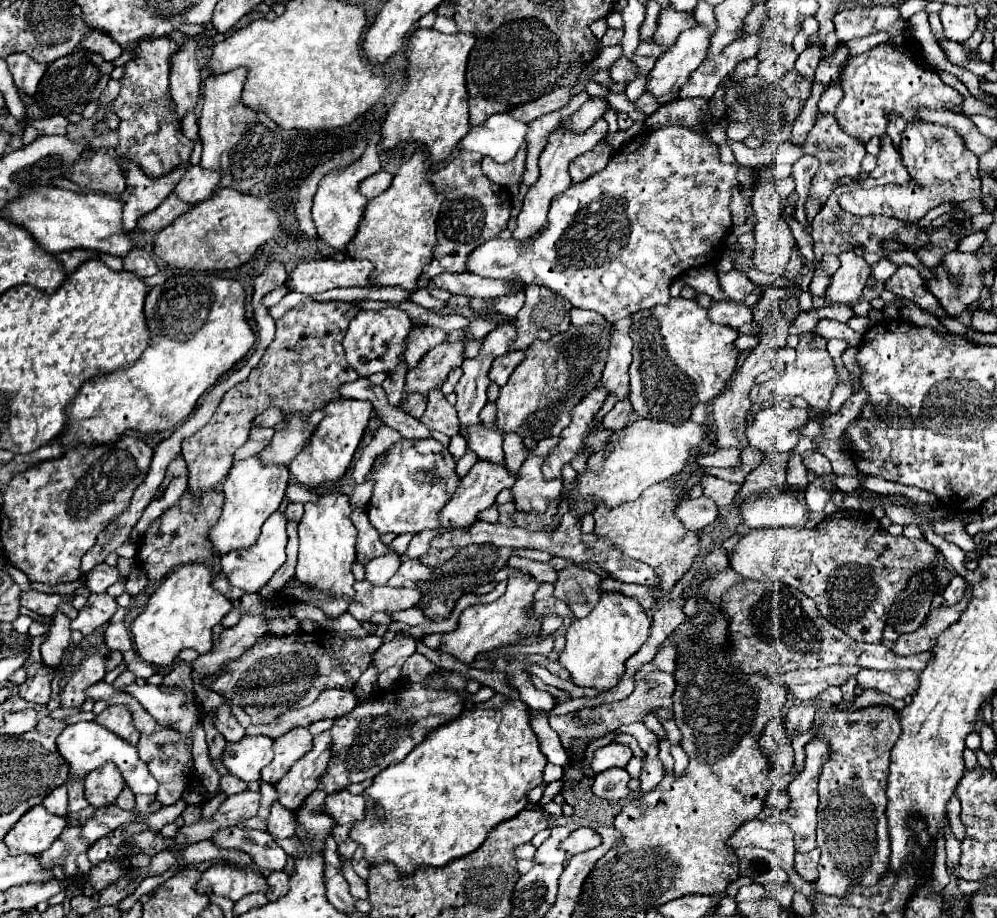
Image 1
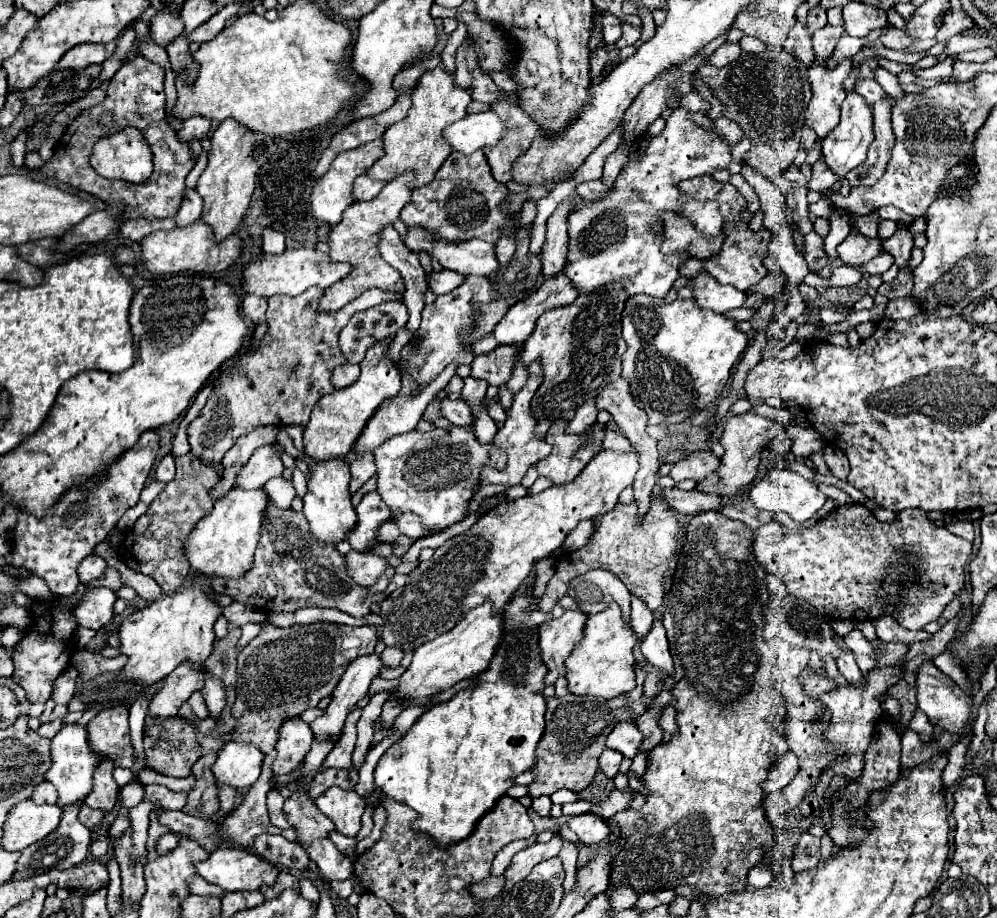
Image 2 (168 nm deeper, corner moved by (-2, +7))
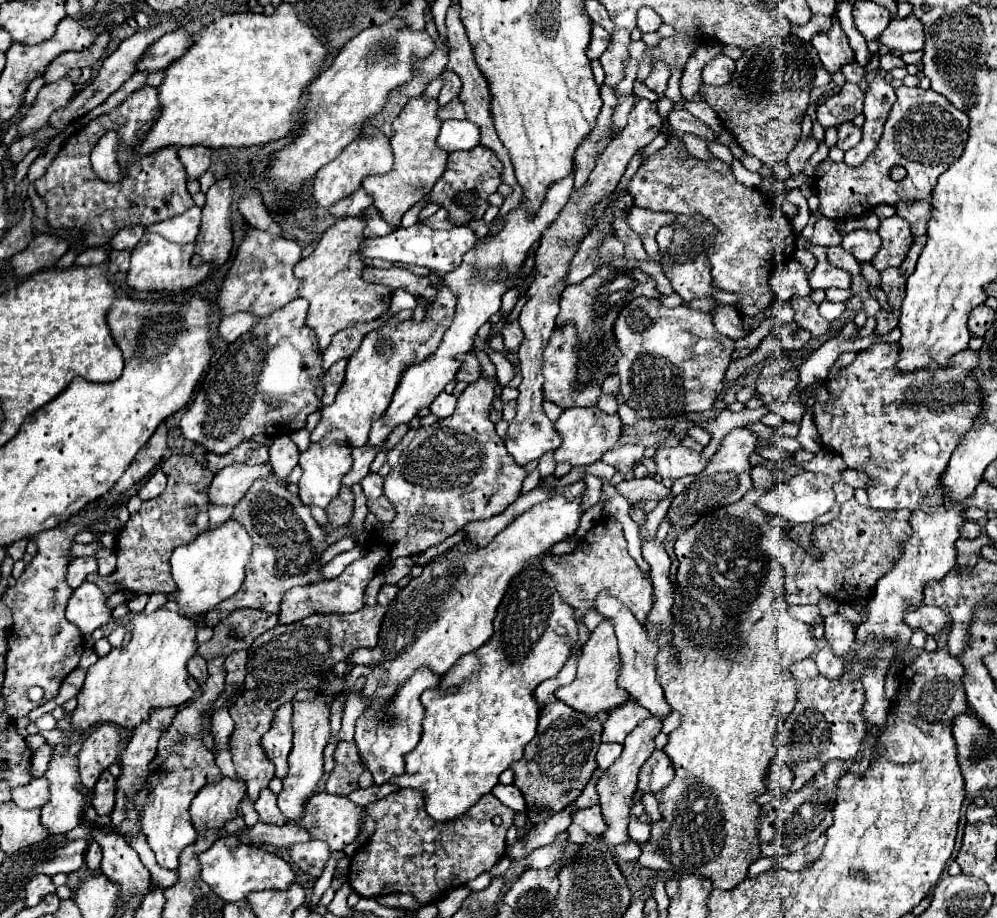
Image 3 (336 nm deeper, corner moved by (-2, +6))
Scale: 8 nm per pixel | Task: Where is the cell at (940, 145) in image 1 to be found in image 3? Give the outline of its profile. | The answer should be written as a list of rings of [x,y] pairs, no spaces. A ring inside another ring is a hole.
[[[902,85],[896,89],[896,97],[898,99],[884,125],[884,137],[862,167],[852,169],[846,163],[834,163],[830,159],[824,159],[816,167],[814,185],[820,199],[818,211],[824,217],[840,221],[858,217],[880,203],[896,205],[902,199],[928,199],[938,177],[960,157],[960,153],[964,153],[968,141],[968,115],[932,89],[924,91],[920,87]],[[896,165],[906,169],[906,177],[900,181],[892,181],[890,177],[890,171]]]

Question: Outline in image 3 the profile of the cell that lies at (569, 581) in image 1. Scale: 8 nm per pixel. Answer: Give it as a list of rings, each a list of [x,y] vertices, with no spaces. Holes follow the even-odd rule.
[[[598,593],[596,595],[596,611],[604,617],[614,619],[614,633],[617,638],[618,649],[622,655],[622,669],[618,675],[618,685],[622,689],[626,689],[638,705],[646,707],[650,713],[658,715],[658,717],[666,717],[670,715],[670,707],[664,699],[664,691],[656,679],[656,655],[658,655],[658,647],[656,643],[648,637],[646,629],[636,621],[636,617],[632,617],[632,611],[618,601],[618,597],[612,597],[610,593]]]

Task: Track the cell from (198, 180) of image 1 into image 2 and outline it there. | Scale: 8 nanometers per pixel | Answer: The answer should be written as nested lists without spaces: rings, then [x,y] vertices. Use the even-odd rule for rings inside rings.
[[[188,190],[186,198],[184,198],[184,204],[174,218],[176,228],[184,228],[184,226],[190,226],[190,224],[198,222],[200,214],[202,214],[202,198],[198,196],[196,190]]]

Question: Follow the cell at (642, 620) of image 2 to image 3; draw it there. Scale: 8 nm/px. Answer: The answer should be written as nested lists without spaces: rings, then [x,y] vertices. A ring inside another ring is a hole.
[[[654,751],[650,759],[640,767],[638,789],[642,789],[644,793],[648,791],[658,793],[664,785],[672,781],[672,777],[674,777],[674,769],[668,755],[664,751]]]

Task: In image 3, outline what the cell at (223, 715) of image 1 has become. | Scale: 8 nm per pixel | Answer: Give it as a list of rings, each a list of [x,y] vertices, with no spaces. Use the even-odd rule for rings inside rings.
[[[200,655],[188,661],[188,671],[196,679],[196,683],[204,683],[204,679],[208,679],[208,665]]]

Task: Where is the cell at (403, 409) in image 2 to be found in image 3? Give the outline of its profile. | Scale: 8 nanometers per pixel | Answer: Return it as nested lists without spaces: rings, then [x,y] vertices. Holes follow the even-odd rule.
[[[384,443],[382,445],[376,445],[376,447],[370,447],[370,445],[364,445],[364,449],[352,449],[352,459],[354,459],[354,467],[344,475],[342,479],[342,485],[354,485],[358,481],[362,481],[362,477],[368,475],[368,469],[370,469],[370,463],[374,461],[374,457],[382,451]]]

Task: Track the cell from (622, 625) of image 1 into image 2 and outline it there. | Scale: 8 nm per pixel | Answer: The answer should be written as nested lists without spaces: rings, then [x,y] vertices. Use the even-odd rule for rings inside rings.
[[[616,604],[608,606],[600,614],[592,614],[586,620],[584,640],[580,642],[580,648],[576,648],[576,652],[572,652],[572,656],[566,660],[568,692],[578,694],[578,696],[606,698],[606,700],[630,692],[636,686],[634,668],[632,668],[634,664],[632,648],[634,646],[636,646],[634,632],[624,622],[622,612]]]

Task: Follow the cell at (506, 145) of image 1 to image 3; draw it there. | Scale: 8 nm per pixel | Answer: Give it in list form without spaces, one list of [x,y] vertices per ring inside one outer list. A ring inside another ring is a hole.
[[[448,119],[442,123],[440,135],[438,135],[438,147],[444,151],[468,151],[478,145],[480,127],[472,121],[456,121]]]

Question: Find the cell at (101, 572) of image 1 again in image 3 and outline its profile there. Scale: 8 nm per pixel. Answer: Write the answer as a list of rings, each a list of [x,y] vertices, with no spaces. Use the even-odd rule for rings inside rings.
[[[78,557],[78,559],[72,559],[72,565],[68,567],[68,585],[72,589],[76,589],[90,573],[96,573],[98,571],[98,561],[94,557]]]

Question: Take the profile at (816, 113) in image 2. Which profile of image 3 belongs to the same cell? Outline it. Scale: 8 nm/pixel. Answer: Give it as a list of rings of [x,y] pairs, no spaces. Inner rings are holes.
[[[832,17],[832,29],[828,33],[818,33],[812,39],[812,45],[820,57],[820,63],[830,75],[840,71],[846,63],[854,61],[854,51],[850,49],[848,39],[844,31],[840,29],[838,19],[834,17]]]

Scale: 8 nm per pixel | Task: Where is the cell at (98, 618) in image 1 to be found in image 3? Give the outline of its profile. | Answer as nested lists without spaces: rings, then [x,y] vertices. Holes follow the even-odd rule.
[[[84,581],[68,601],[66,619],[72,621],[84,635],[90,635],[112,617],[106,599],[106,593],[98,585]]]

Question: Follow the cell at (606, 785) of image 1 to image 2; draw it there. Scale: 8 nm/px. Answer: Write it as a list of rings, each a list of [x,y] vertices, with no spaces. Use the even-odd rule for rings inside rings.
[[[606,748],[606,750],[600,754],[600,770],[602,770],[608,778],[614,778],[614,776],[618,774],[618,770],[620,770],[622,760],[624,760],[624,756],[620,756],[620,752]]]

